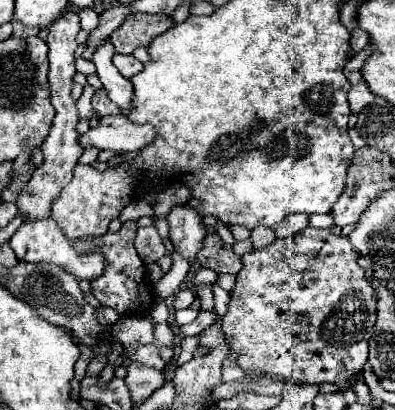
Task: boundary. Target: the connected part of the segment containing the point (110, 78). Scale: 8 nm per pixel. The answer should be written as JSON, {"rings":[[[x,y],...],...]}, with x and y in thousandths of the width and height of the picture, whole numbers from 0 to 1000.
{"rings":[[[268,102],[263,112],[253,112],[253,122],[238,127],[233,137],[233,151],[243,161],[243,180],[253,190],[253,200],[263,205],[268,224],[273,224],[273,239],[304,263],[304,273],[314,283],[324,283],[339,263],[339,215],[334,215],[334,200],[309,190],[309,180],[294,171],[294,161],[284,156],[284,137],[289,137],[289,122],[284,122],[284,107]]]}

